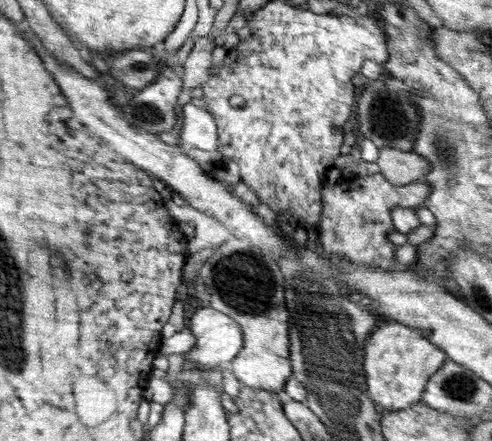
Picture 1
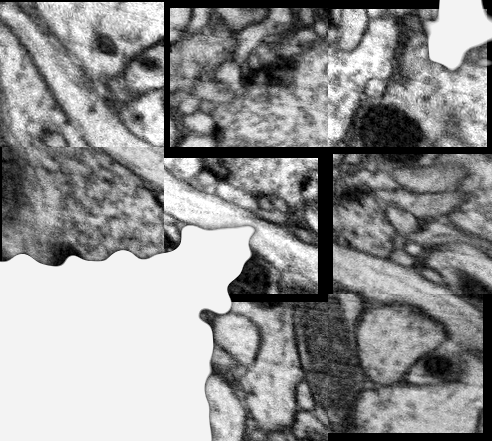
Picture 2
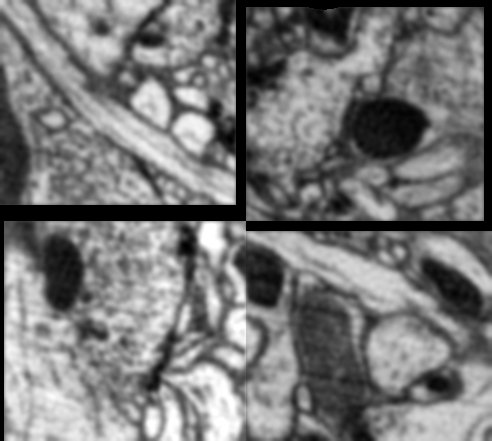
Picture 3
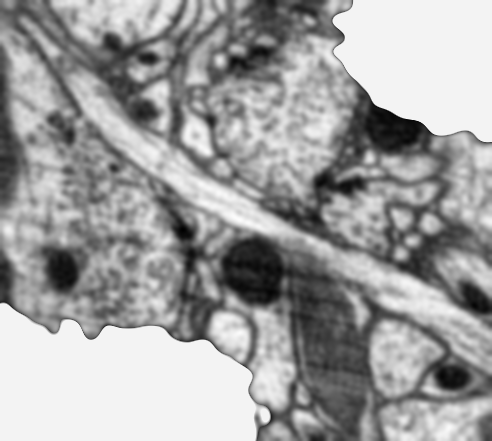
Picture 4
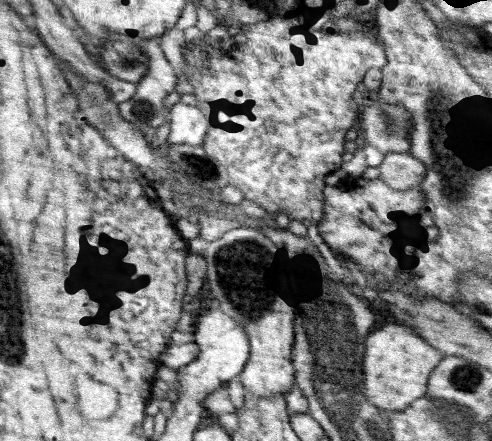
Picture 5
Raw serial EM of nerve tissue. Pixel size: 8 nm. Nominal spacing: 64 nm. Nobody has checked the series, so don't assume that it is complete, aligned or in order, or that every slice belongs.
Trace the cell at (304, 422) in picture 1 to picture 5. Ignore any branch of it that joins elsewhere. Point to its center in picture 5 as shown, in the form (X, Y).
(311, 433)

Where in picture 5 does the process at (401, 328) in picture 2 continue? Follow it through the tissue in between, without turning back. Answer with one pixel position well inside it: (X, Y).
(398, 363)

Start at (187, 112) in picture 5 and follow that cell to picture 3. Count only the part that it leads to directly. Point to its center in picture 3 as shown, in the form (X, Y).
(194, 130)

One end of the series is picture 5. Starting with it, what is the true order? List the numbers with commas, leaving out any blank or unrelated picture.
5, 1, 4, 2, 3

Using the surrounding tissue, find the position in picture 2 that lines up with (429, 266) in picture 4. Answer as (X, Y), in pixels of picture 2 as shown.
(440, 272)

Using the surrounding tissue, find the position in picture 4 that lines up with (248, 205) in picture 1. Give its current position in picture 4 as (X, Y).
(244, 200)

